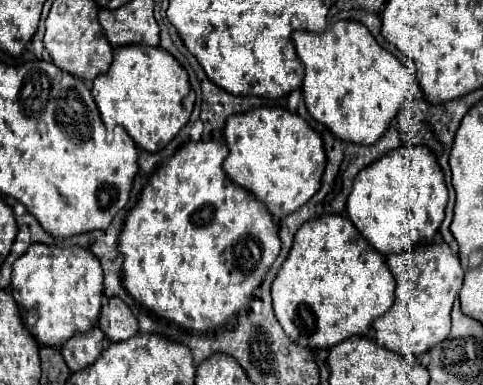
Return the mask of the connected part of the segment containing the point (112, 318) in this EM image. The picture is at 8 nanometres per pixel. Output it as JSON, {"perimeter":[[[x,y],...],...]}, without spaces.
{"perimeter":[[[108,297],[104,301],[98,325],[110,341],[130,339],[138,333],[138,321],[120,297]]]}

